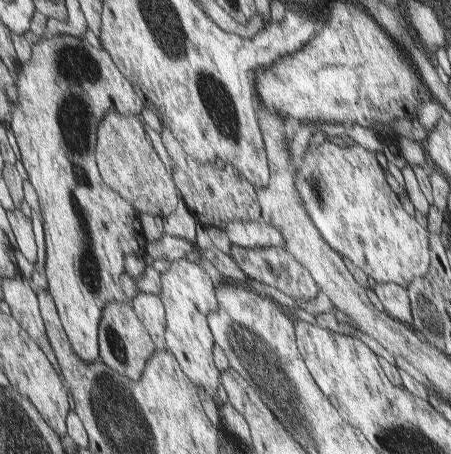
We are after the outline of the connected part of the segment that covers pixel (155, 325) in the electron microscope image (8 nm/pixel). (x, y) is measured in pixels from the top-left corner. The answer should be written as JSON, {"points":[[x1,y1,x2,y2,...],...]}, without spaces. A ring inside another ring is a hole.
{"points":[[144,291,138,292,135,298,132,298,133,308,138,312,138,316,142,318,142,322,146,324,146,328,152,335,152,340,156,344,158,350,169,350,166,344,166,330,168,330,168,320,166,319,166,308,164,308,164,300,158,294,147,293]]}

